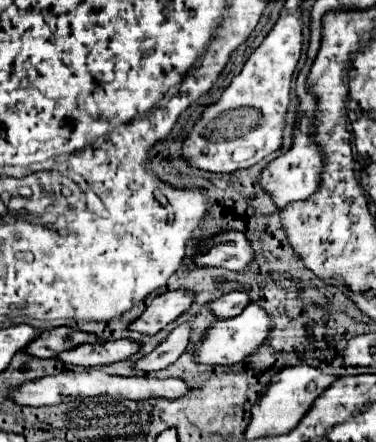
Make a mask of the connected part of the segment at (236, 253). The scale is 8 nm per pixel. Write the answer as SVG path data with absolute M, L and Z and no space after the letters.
M230 230L212 236L204 242L200 254L196 254L198 266L220 266L226 270L240 272L254 262L254 248L252 242L246 238L244 232Z

